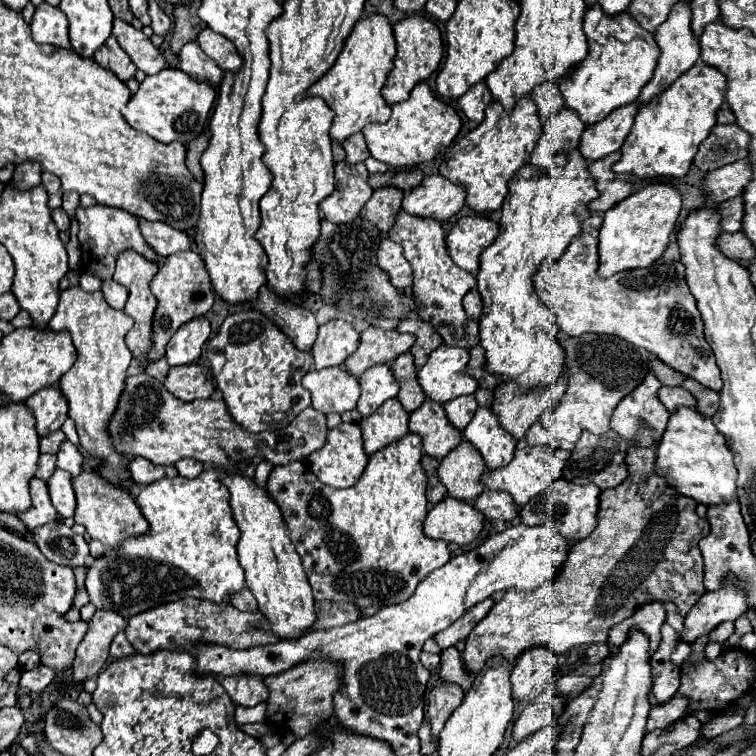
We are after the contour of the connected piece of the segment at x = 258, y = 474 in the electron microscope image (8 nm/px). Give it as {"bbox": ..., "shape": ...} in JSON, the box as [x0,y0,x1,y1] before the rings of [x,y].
{"bbox":[255,460,273,491],"shape":[[[259,460],[257,466],[255,466],[255,480],[257,484],[267,491],[267,478],[269,478],[269,472],[273,470],[273,464],[267,462],[267,460]]]}

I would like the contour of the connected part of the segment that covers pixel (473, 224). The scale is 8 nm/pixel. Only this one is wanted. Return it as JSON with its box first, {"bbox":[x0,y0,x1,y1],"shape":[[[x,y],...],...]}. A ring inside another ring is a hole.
{"bbox":[445,216,499,272],"shape":[[[463,216],[445,236],[447,254],[459,268],[477,272],[479,254],[495,240],[497,232],[499,224],[495,224],[487,216]]]}

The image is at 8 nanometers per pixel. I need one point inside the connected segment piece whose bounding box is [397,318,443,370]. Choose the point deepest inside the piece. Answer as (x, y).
(427, 340)

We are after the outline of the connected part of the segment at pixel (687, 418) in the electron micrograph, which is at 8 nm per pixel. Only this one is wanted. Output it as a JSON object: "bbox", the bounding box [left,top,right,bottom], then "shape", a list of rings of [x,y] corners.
{"bbox":[655,408,737,506],"shape":[[[677,408],[669,416],[667,428],[657,446],[655,472],[667,480],[669,486],[705,506],[723,504],[737,496],[737,468],[731,450],[725,446],[723,434],[717,432],[711,418],[699,414],[695,408]]]}

